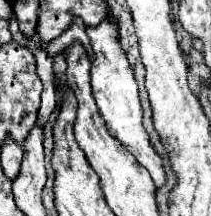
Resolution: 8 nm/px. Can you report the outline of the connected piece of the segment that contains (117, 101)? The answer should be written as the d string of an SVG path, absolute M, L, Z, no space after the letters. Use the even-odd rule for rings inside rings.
M108 17L98 27L88 27L86 33L88 33L92 49L94 49L94 61L92 61L92 71L90 71L92 93L94 93L98 109L100 109L100 115L106 123L106 129L112 137L116 137L116 141L120 141L120 145L124 145L136 157L136 161L142 167L148 169L156 189L160 189L162 185L166 185L168 177L164 171L162 157L152 147L150 137L142 125L142 105L140 105L138 85L134 79L134 71L118 43L118 21L114 17Z

